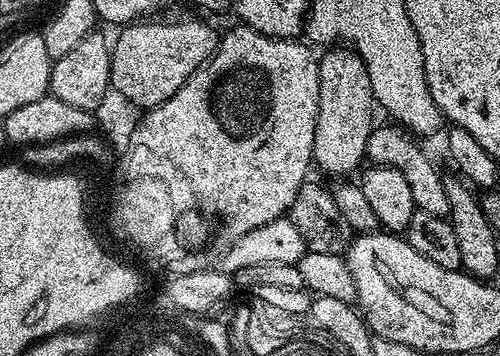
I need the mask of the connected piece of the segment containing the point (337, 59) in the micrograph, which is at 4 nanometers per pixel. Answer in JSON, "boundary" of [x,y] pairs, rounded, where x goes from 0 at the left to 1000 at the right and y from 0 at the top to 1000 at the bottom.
{"boundary":[[[662,132],[648,149],[654,152],[638,160],[638,298],[626,452],[650,483],[678,497],[670,503],[686,503],[692,486],[706,483],[710,472],[716,478],[728,461],[734,438],[730,402],[738,402],[752,337],[754,287],[738,233],[738,199],[708,138]]]}

